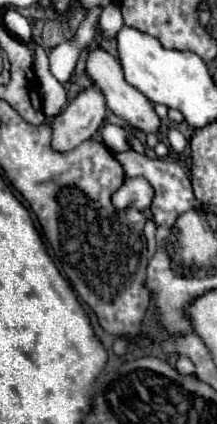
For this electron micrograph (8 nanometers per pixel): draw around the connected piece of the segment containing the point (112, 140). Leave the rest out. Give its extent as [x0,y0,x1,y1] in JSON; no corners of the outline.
[102,124,130,150]

